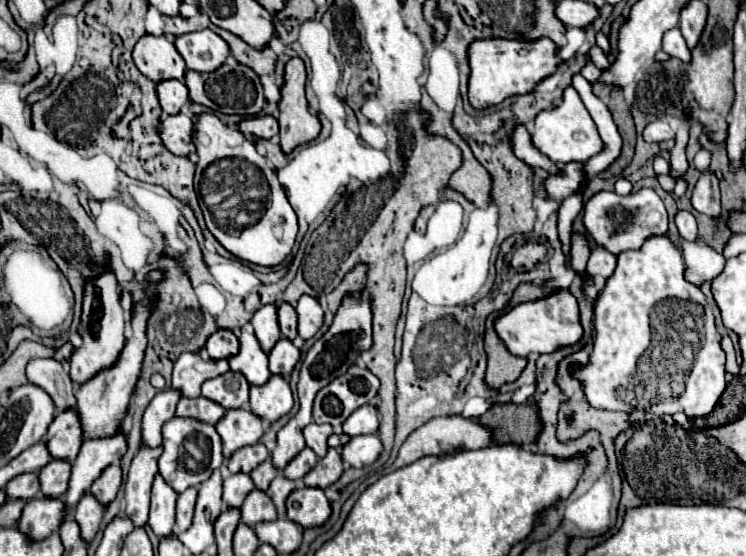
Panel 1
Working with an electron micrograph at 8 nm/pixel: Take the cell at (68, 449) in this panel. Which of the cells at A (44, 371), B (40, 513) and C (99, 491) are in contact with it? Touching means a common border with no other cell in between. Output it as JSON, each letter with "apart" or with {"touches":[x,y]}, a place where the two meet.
{"A":{"touches":[65,410]},"B":"apart","C":"apart"}

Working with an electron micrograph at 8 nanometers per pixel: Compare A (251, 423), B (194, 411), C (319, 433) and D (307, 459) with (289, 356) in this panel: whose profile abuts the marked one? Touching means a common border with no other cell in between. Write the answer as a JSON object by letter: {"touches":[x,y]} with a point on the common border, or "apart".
{"A":"apart","B":"apart","C":"apart","D":"apart"}

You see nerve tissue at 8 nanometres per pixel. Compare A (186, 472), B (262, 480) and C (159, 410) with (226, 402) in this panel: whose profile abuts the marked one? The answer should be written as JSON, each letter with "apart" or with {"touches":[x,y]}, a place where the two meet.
{"A":"apart","B":"apart","C":"apart"}

